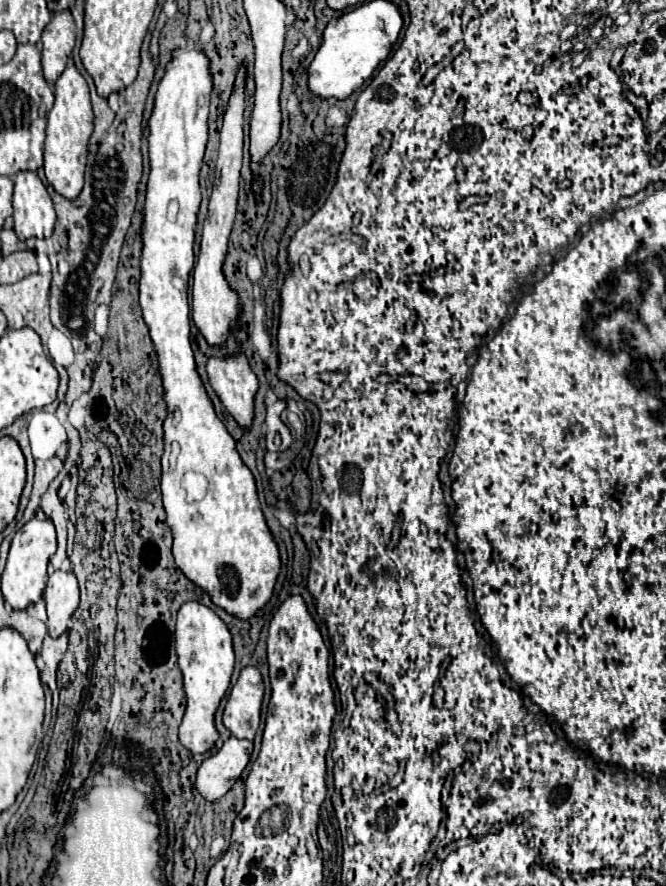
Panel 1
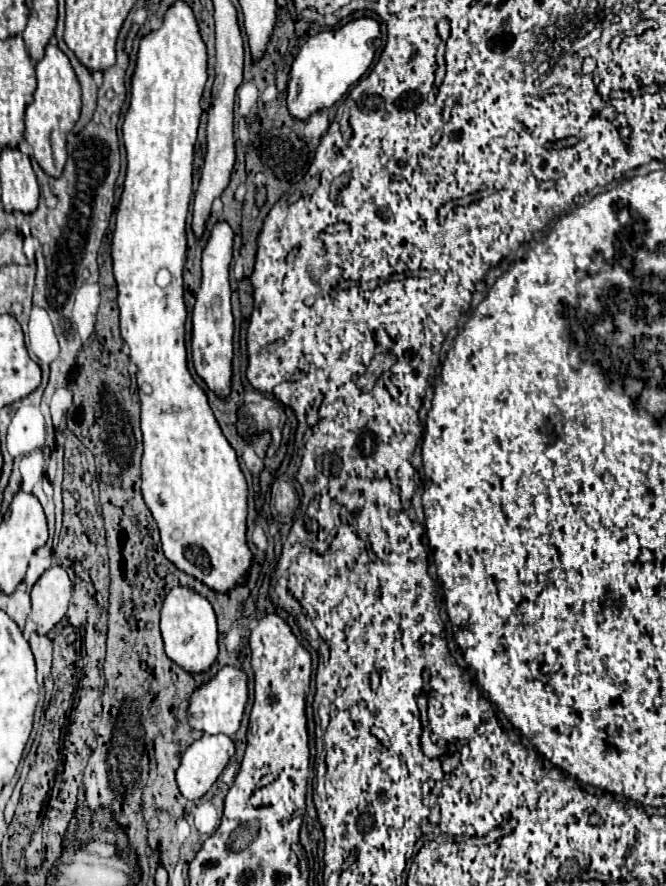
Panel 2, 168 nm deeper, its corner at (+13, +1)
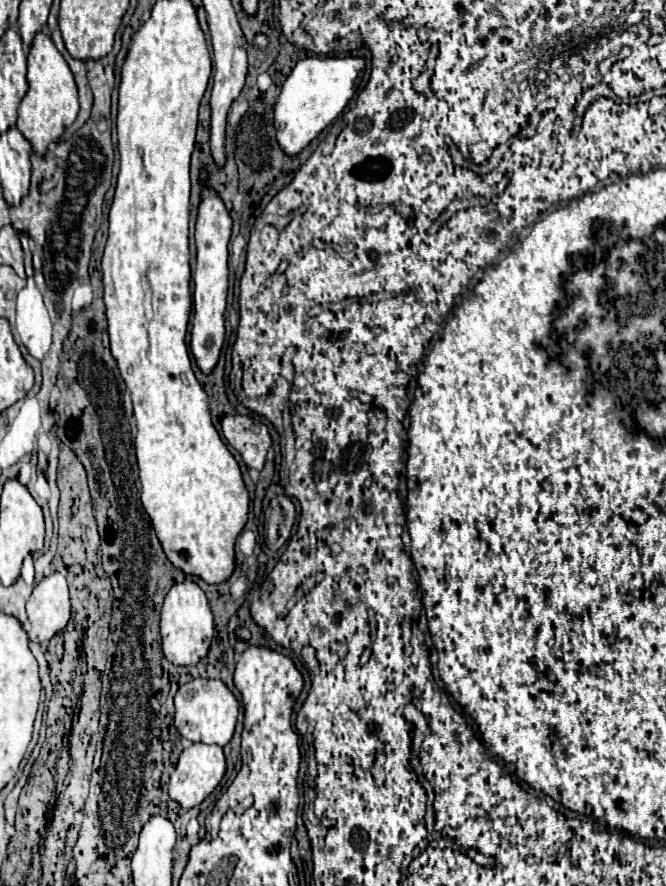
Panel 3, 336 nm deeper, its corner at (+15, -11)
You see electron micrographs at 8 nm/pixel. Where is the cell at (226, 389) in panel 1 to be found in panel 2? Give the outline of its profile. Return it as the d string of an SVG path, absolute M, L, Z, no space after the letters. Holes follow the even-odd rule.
M218 222L210 230L210 238L202 250L202 284L196 294L196 306L192 312L192 360L196 372L204 378L210 390L218 396L230 394L232 378L232 308L230 308L230 282L228 268L232 260L234 232L228 222Z

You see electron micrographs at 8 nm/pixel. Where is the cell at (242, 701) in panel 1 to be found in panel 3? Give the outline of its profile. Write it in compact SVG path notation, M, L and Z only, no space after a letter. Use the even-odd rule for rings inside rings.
M208 678L190 680L184 686L180 686L180 690L176 692L174 704L176 704L174 724L176 724L178 732L182 734L182 738L186 738L190 742L218 744L218 746L226 746L232 740L240 704L222 680L208 680Z

